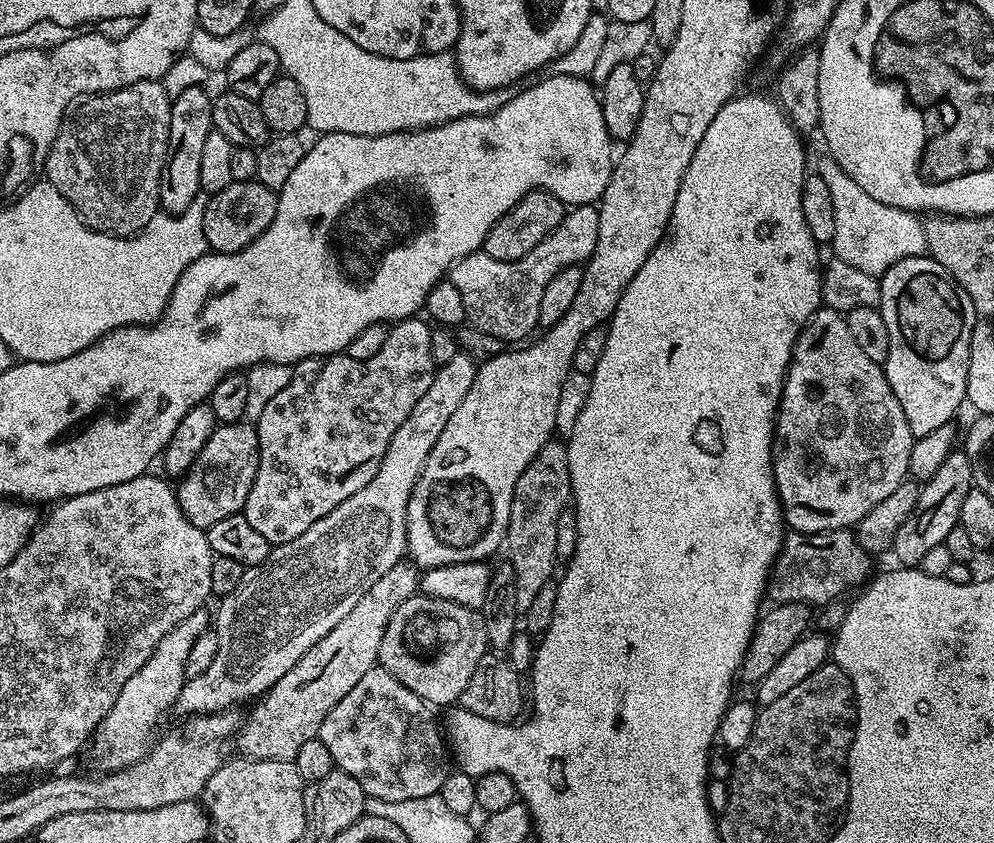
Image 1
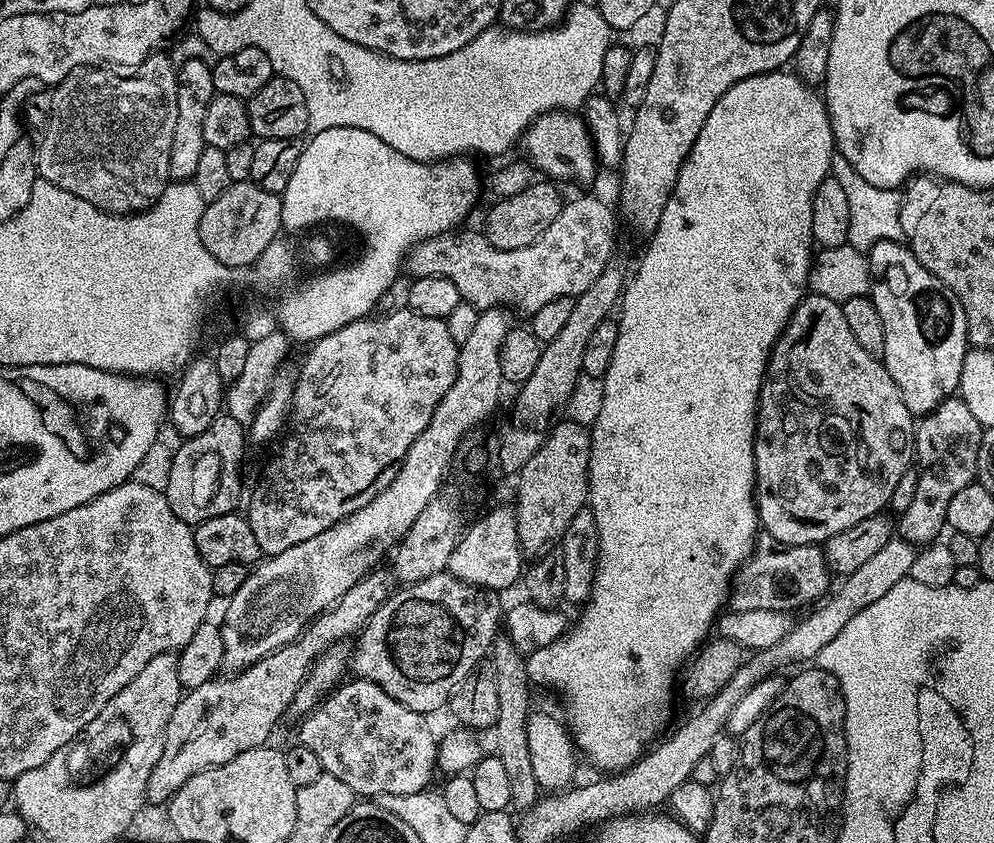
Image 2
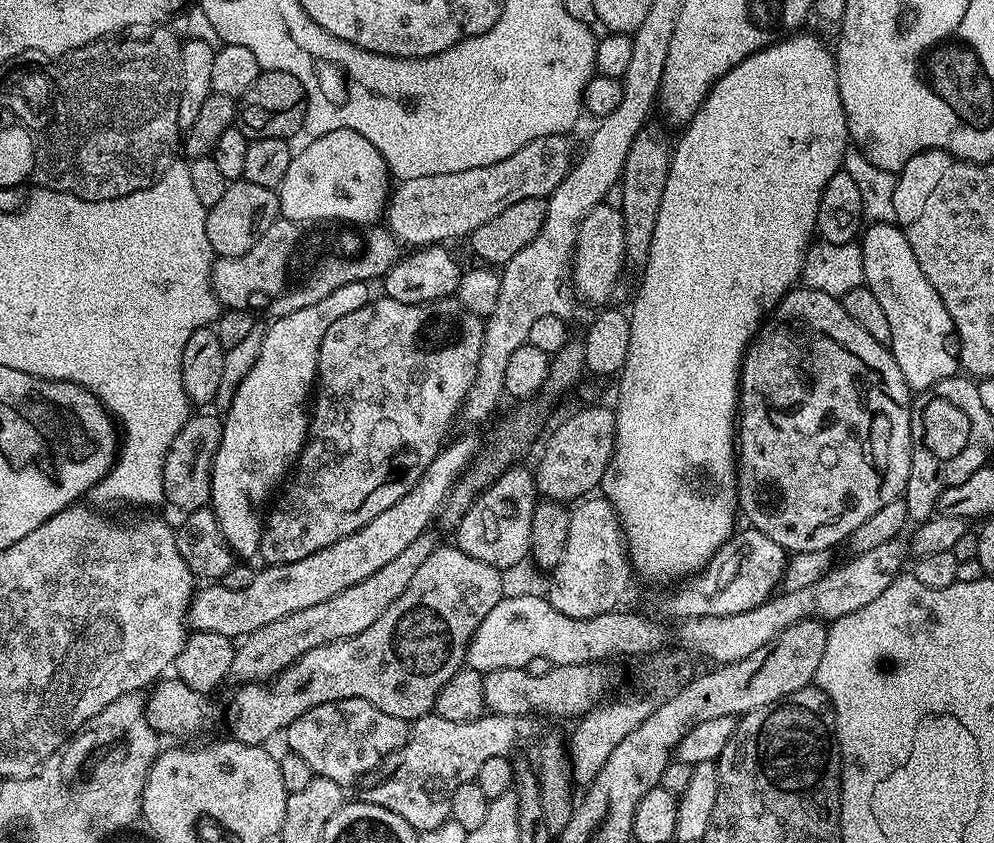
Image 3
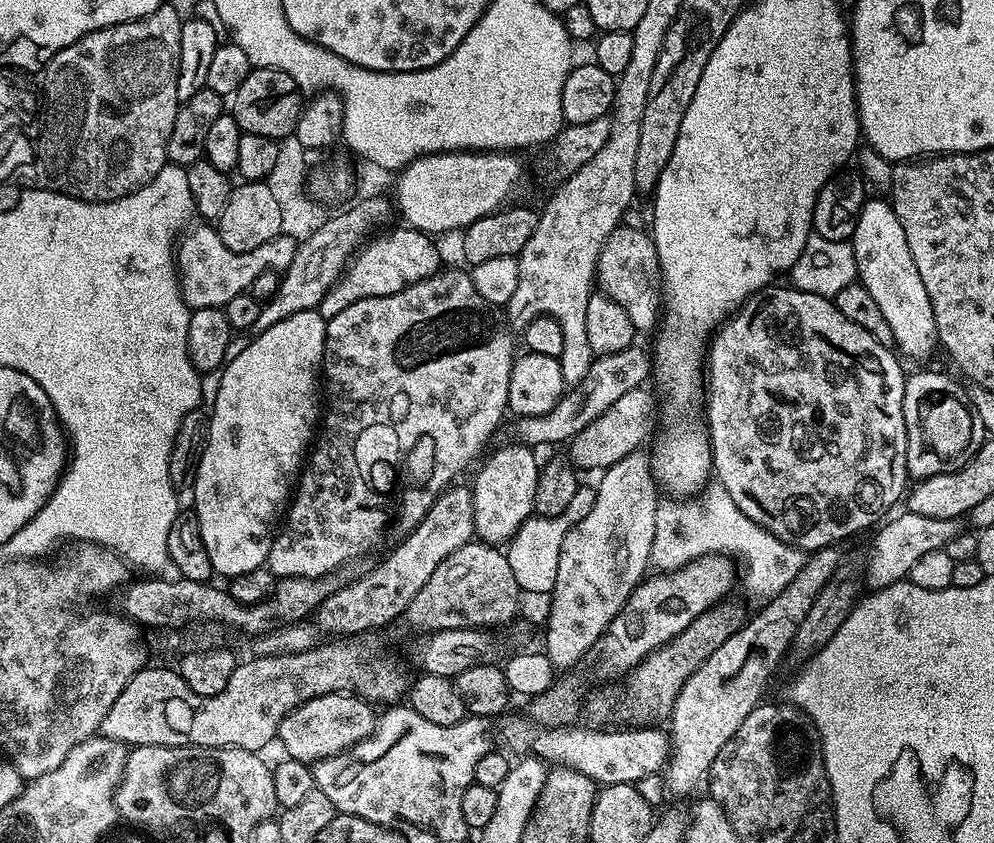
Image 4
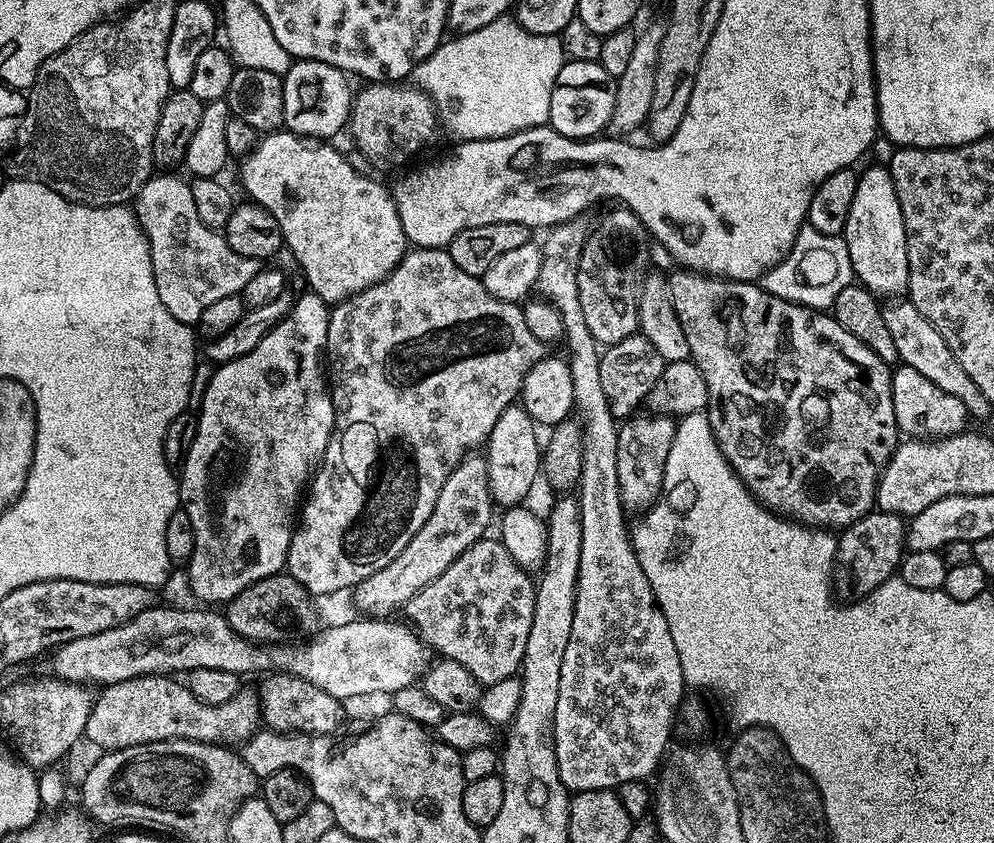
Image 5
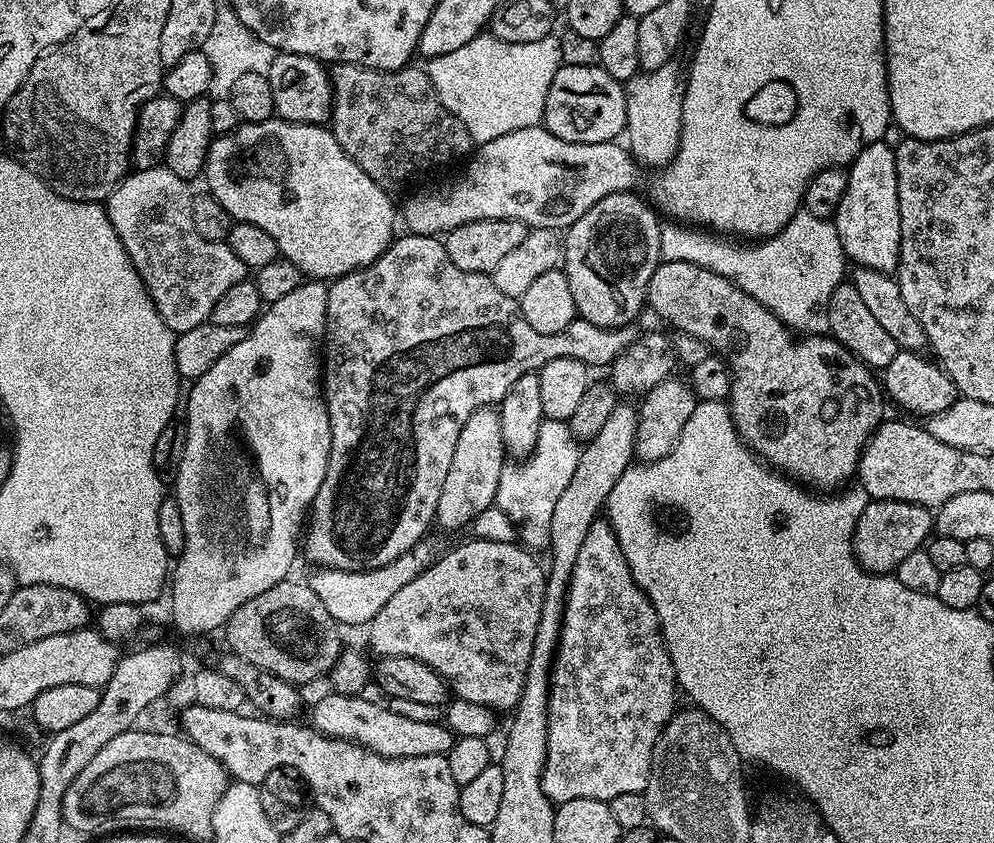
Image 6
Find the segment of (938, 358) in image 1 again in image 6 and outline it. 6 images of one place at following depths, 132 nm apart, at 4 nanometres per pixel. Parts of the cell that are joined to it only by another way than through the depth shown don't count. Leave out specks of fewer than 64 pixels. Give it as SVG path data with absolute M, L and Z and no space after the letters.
M882 142L866 146L852 161L847 173L846 194L842 194L834 217L845 257L862 268L895 273L900 257L896 153Z

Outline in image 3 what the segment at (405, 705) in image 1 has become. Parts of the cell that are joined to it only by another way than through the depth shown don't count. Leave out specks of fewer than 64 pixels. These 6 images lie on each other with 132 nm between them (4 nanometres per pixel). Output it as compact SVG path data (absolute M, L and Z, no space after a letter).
M342 698L306 710L286 730L287 751L298 754L313 774L351 786L359 776L375 773L384 759L398 751L410 731L409 721L385 714L362 698Z

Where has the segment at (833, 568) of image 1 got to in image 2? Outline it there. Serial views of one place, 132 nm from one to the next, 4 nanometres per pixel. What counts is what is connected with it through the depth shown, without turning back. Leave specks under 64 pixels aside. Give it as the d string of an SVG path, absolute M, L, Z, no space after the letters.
M761 535L751 556L740 565L736 575L732 577L731 611L778 610L792 614L795 613L795 608L807 609L815 605L829 591L828 576L830 577L828 559L824 557L821 545L794 546L778 542L773 536Z

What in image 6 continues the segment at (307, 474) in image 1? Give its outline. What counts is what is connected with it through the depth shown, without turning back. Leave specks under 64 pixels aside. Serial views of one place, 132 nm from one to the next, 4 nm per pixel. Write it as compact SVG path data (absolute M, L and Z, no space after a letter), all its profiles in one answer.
M397 235L386 251L374 263L364 268L355 268L345 276L328 284L328 301L324 315L324 339L322 341L322 391L324 403L328 406L330 418L330 458L326 466L326 478L322 478L322 486L314 498L310 509L310 519L306 524L306 535L302 540L302 552L313 560L313 565L321 568L337 568L346 571L368 571L371 568L386 566L396 558L419 543L424 531L433 527L438 506L438 494L442 494L442 482L446 482L446 474L450 470L450 461L454 459L454 446L458 446L458 434L462 434L462 426L466 426L466 418L479 408L490 408L499 405L504 395L522 378L522 374L535 372L546 362L554 358L574 358L583 364L595 366L604 364L611 366L635 342L638 332L635 327L603 328L594 326L594 322L586 322L579 318L572 321L566 330L558 334L538 334L538 330L530 327L530 322L522 318L517 297L502 294L498 286L494 286L491 275L482 272L458 270L454 262L450 262L450 254L446 254L443 239L434 236Z

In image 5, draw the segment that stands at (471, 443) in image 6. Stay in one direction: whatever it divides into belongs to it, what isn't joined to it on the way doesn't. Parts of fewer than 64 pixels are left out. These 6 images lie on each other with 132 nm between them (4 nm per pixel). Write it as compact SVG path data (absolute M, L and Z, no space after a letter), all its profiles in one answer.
M469 454L462 463L454 466L450 478L442 482L442 491L438 494L438 502L434 502L434 510L430 510L430 518L426 518L422 530L410 538L402 554L398 554L390 566L382 566L382 570L356 585L351 596L360 611L357 613L368 618L388 618L407 606L422 589L434 582L434 578L438 578L438 574L450 567L450 562L485 539L487 532L484 531L492 520L492 508L494 501L488 481L487 459L480 454Z

